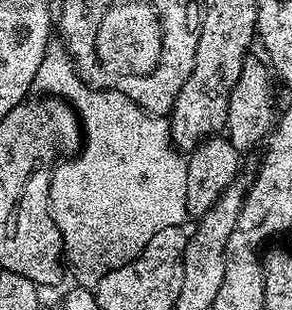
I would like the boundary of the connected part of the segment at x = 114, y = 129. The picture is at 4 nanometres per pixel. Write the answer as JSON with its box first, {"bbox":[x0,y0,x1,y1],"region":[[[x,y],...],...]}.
{"bbox":[33,41,188,289],"region":[[[53,41],[48,45],[47,52],[40,63],[40,68],[37,69],[33,87],[36,92],[39,90],[39,93],[42,93],[44,96],[58,97],[63,102],[70,103],[71,108],[75,110],[75,114],[79,116],[81,124],[81,146],[77,151],[79,156],[76,159],[69,160],[68,163],[60,162],[51,171],[49,201],[51,202],[51,216],[63,238],[63,254],[65,256],[66,266],[70,270],[71,267],[75,270],[74,282],[78,286],[93,289],[99,284],[101,277],[105,277],[105,273],[109,273],[113,269],[121,269],[121,265],[129,265],[129,261],[136,259],[145,249],[145,245],[149,245],[149,241],[153,241],[153,237],[157,237],[157,233],[161,233],[161,229],[180,226],[184,222],[182,219],[186,220],[188,218],[187,205],[185,203],[185,193],[187,192],[187,161],[171,141],[171,128],[166,118],[148,115],[146,111],[141,110],[133,101],[129,101],[129,97],[125,97],[125,93],[90,87],[76,73],[75,65],[71,61],[71,54],[67,52],[62,42]]]}

